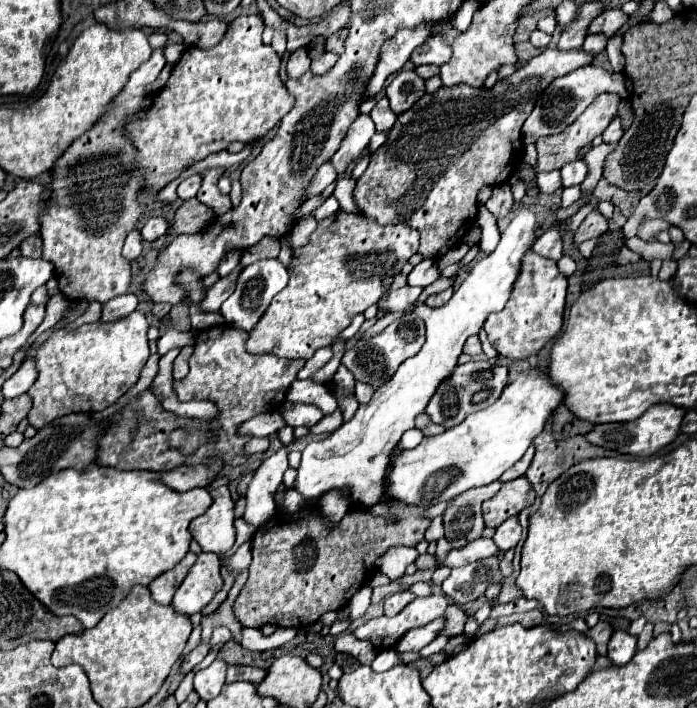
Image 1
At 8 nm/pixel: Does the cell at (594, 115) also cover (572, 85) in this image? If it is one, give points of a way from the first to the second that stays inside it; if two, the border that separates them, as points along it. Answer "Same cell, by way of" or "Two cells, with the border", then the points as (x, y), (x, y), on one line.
Two cells, with the border (536, 144), (539, 138), (560, 134), (564, 129), (571, 126), (597, 99), (597, 96), (611, 93), (617, 94), (622, 99)

